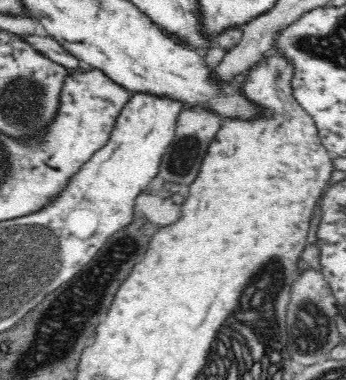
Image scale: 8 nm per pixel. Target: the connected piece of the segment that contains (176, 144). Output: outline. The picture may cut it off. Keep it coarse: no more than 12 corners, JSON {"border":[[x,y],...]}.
{"border":[[183,109],[159,176],[192,184],[223,124]]}

